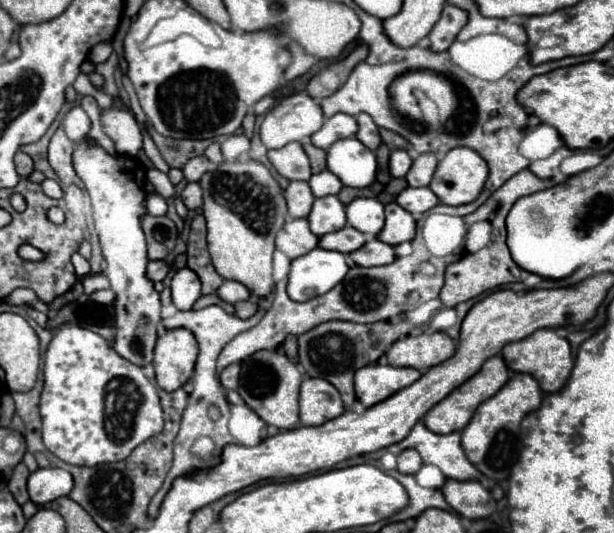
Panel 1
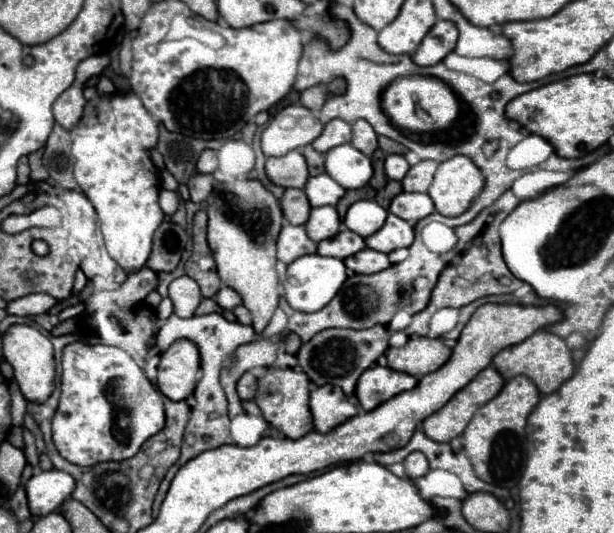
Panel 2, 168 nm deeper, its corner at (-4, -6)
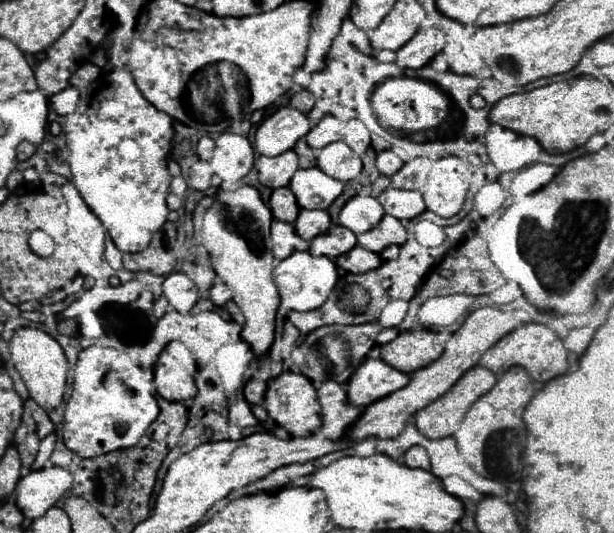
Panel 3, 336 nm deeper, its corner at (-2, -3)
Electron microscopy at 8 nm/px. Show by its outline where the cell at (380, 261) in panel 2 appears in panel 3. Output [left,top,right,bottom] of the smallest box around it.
[335,245,383,273]

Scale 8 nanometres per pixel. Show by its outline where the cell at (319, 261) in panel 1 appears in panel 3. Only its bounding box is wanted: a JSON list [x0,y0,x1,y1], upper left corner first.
[273,251,337,317]

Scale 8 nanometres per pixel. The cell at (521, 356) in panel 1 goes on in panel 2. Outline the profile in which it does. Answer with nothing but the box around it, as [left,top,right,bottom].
[493,330,573,394]

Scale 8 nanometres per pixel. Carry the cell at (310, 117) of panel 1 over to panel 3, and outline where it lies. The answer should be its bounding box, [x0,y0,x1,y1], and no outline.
[255,105,313,155]

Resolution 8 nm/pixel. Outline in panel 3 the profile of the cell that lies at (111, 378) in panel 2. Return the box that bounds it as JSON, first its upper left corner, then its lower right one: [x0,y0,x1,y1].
[63,347,159,459]

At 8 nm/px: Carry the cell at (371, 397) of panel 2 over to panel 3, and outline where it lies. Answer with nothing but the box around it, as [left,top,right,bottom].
[349,359,409,407]

